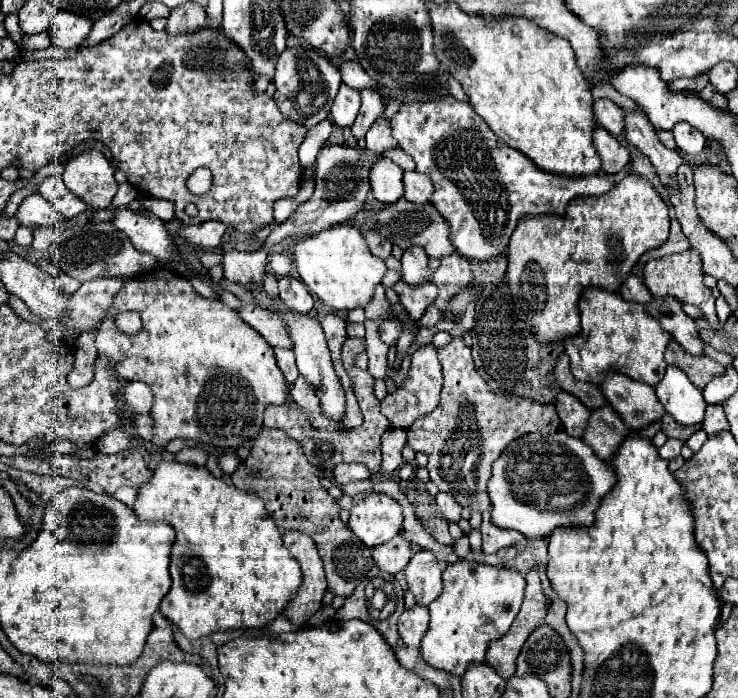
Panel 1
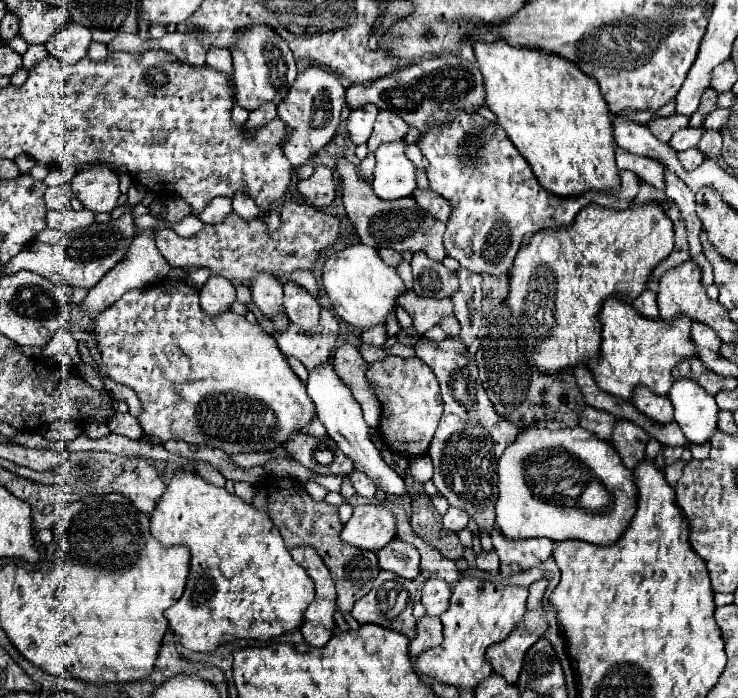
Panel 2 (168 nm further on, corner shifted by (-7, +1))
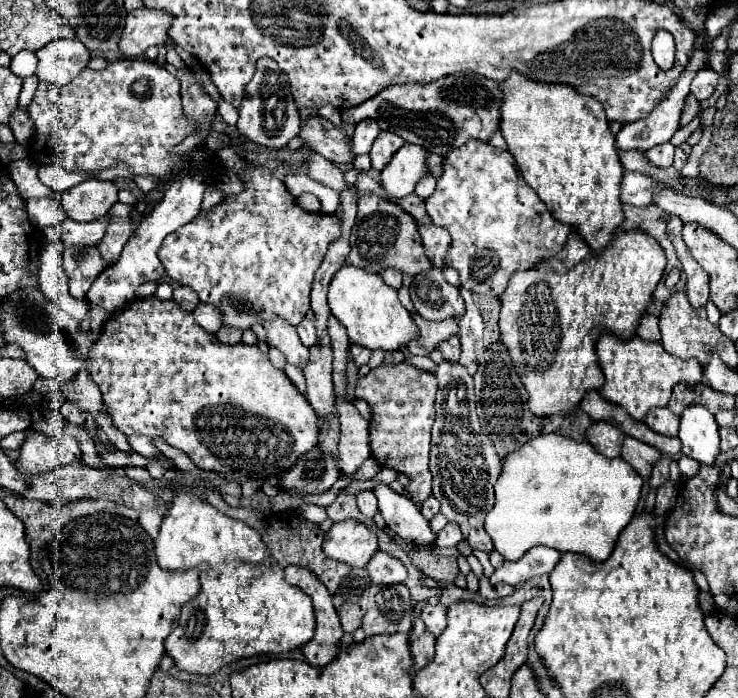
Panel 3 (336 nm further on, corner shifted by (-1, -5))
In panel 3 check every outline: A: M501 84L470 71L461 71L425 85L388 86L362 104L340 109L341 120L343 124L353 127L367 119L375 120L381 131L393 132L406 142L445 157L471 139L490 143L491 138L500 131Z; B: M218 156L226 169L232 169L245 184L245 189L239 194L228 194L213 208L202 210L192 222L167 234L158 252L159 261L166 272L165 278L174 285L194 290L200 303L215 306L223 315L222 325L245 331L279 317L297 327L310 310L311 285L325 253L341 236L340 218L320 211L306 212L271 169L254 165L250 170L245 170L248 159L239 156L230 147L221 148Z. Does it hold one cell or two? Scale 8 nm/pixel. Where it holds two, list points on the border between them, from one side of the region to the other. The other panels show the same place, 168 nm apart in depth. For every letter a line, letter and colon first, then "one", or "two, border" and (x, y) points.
A: one
B: one

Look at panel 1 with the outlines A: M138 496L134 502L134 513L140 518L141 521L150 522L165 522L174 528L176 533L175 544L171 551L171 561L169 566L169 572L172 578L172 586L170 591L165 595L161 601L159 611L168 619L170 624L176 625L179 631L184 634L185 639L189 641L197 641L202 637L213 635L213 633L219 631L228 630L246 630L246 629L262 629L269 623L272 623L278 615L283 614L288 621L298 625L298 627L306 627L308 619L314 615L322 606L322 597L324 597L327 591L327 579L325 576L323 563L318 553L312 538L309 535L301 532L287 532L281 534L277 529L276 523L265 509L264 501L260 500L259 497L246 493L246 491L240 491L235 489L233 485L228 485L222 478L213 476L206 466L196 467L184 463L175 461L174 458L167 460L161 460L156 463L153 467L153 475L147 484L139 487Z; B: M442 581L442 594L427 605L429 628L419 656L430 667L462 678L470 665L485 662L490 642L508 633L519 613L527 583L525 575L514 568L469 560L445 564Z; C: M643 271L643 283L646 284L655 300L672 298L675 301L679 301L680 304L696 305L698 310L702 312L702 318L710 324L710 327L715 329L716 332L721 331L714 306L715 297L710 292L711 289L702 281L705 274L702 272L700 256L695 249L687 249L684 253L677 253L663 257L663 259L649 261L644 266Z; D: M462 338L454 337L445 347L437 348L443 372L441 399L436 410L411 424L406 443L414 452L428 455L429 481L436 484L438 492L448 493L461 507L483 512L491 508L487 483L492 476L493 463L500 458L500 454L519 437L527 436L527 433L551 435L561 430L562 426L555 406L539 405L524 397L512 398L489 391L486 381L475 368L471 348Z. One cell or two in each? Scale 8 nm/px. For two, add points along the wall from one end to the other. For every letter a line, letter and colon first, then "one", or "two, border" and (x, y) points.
A: two, border (283, 534), (282, 543), (299, 565), (302, 576), (299, 588), (285, 607), (283, 613)
B: one
C: one
D: one

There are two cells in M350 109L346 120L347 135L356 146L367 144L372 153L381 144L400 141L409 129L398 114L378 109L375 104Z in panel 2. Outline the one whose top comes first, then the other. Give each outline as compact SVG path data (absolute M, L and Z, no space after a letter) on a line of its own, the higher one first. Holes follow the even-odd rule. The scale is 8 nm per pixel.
M367 103L362 107L350 109L346 120L347 135L356 146L366 144L372 134L378 108L376 108L375 104Z
M378 109L373 123L372 134L366 142L369 151L375 153L381 144L400 141L405 137L409 126L393 111Z

